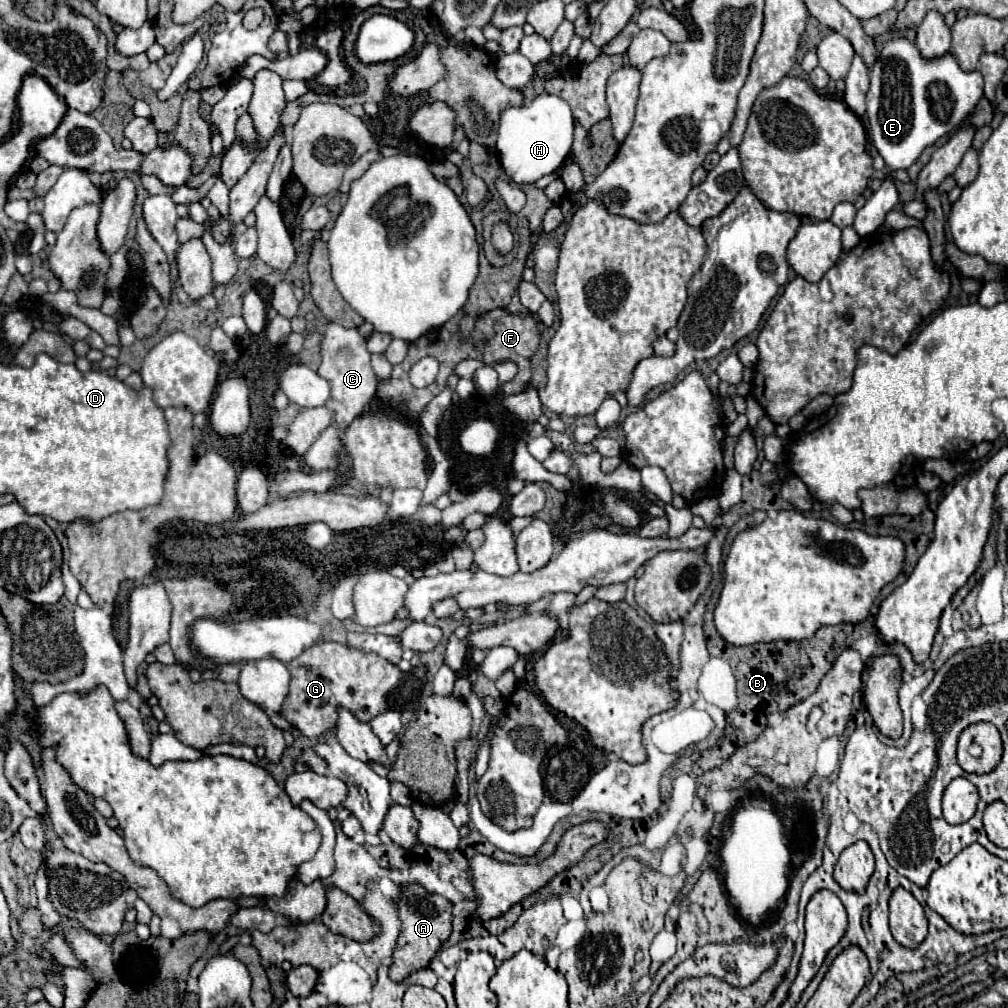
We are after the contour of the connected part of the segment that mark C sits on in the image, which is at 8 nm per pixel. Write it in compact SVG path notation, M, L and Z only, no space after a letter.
M329 322L321 342L321 366L319 376L323 376L331 384L331 398L325 404L329 410L335 412L335 422L341 428L351 424L363 410L363 406L375 396L377 392L377 376L371 368L371 352L367 350L367 338L363 338L355 328L343 328L339 324Z

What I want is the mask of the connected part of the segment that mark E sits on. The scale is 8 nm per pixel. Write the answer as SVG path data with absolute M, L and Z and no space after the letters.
M905 36L883 44L869 70L869 80L869 130L875 148L887 164L887 170L907 170L927 146L959 128L983 96L983 76L977 70L961 70L955 54L951 52L929 60L921 56L917 44Z

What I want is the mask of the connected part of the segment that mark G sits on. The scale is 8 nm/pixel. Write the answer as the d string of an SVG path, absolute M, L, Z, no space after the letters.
M321 642L307 648L287 668L291 672L291 690L283 702L281 716L309 738L317 738L335 726L339 706L349 708L361 722L371 722L387 710L387 696L403 676L397 666L381 656L363 654L337 642Z

